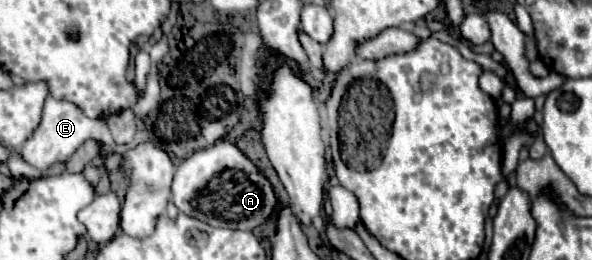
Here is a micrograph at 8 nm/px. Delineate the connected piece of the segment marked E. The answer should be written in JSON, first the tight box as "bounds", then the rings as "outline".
{"bounds":[20,96,114,172],"outline":[[[52,96],[46,98],[44,102],[44,112],[42,112],[42,122],[40,126],[36,128],[36,132],[24,142],[24,146],[20,148],[20,156],[24,162],[28,162],[30,166],[38,168],[40,172],[50,168],[52,164],[56,162],[66,162],[74,152],[76,148],[86,142],[88,138],[92,140],[98,140],[104,150],[102,150],[102,156],[106,154],[112,154],[114,152],[114,142],[112,142],[112,136],[110,136],[110,130],[104,126],[104,122],[100,120],[92,120],[88,118],[78,106],[74,106],[72,102],[64,102],[64,100],[56,100]]]}

